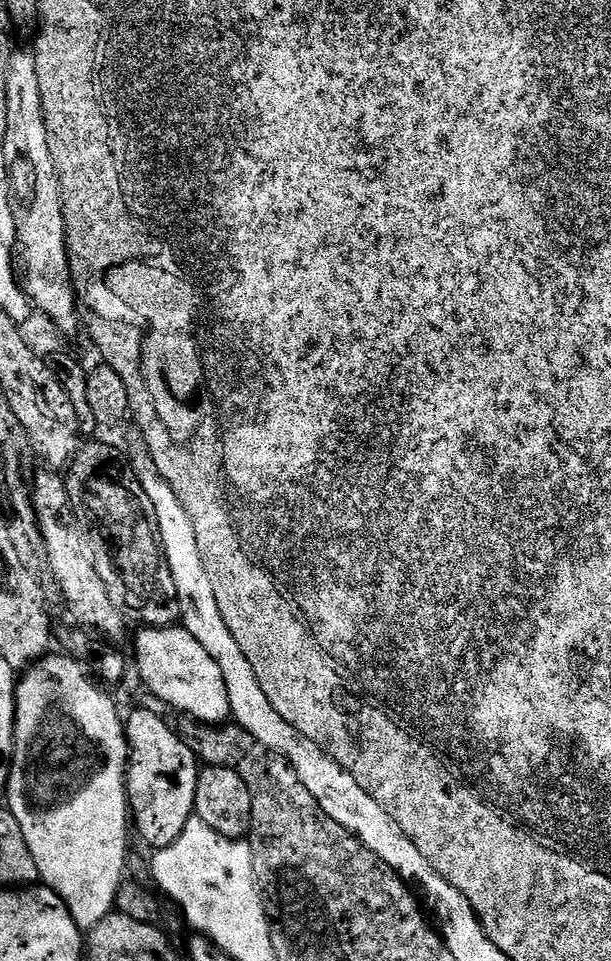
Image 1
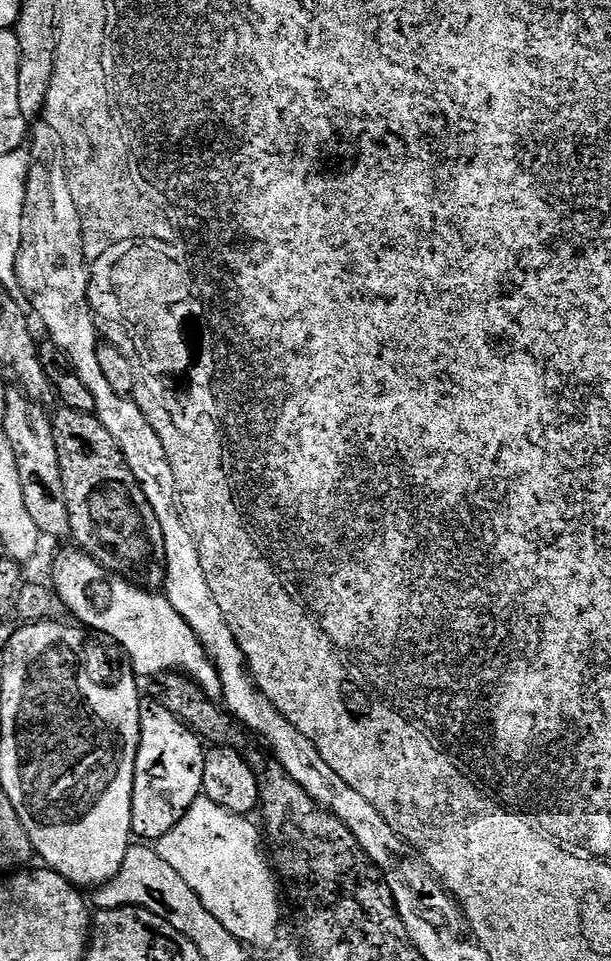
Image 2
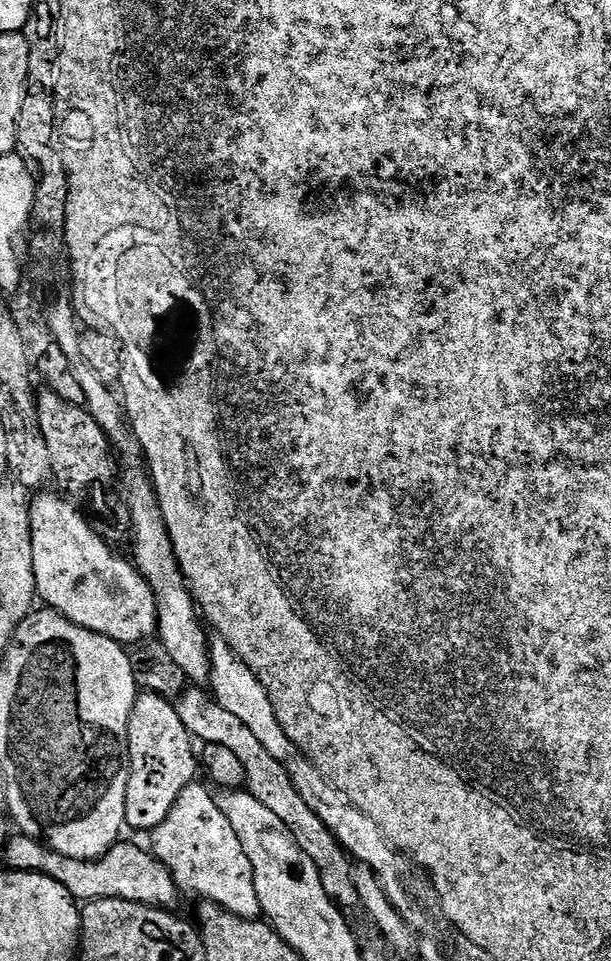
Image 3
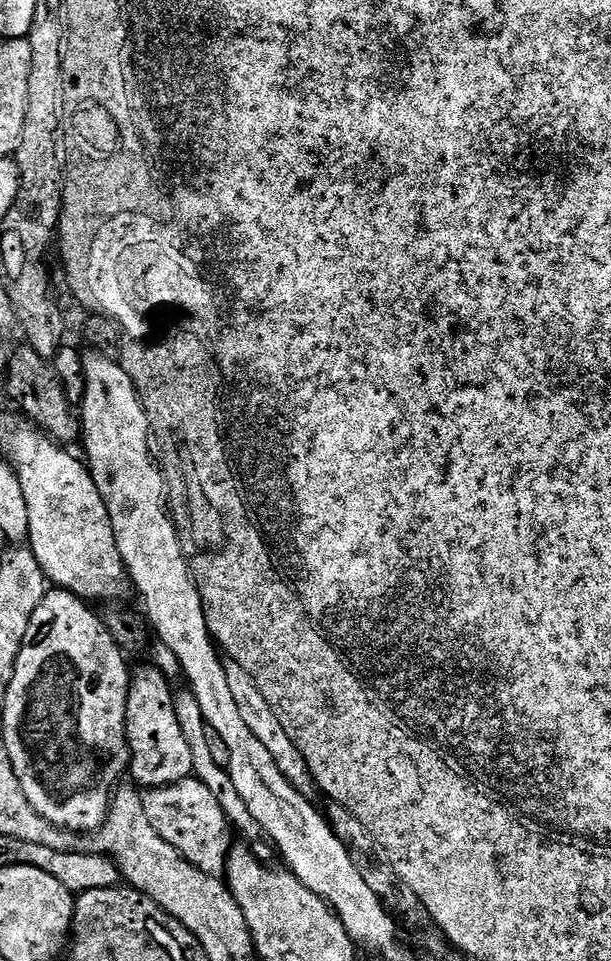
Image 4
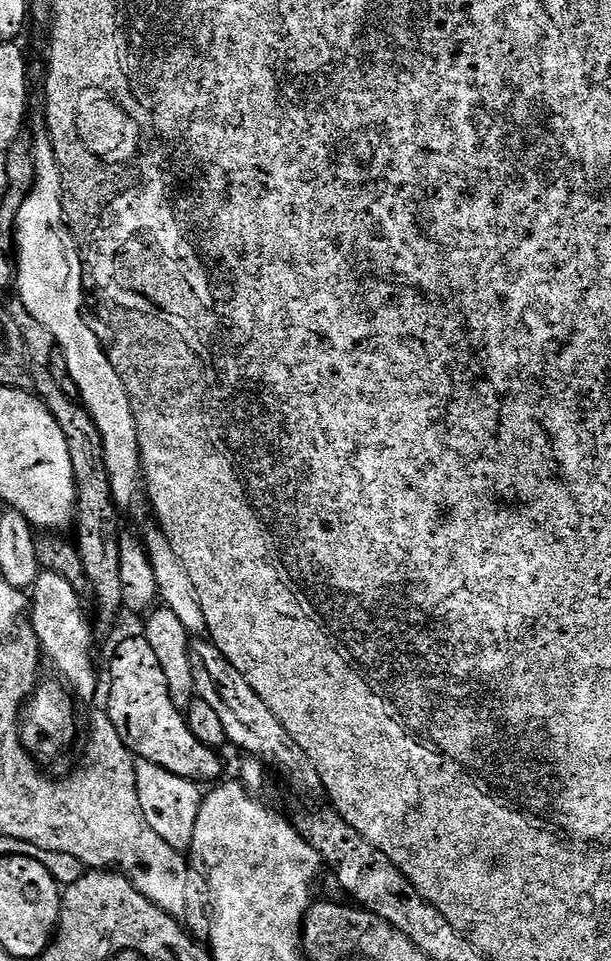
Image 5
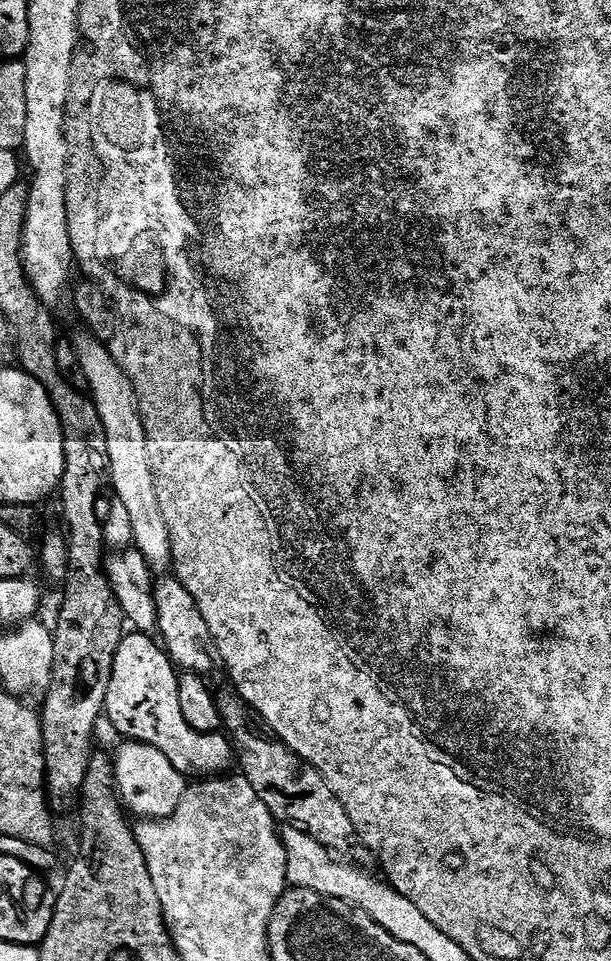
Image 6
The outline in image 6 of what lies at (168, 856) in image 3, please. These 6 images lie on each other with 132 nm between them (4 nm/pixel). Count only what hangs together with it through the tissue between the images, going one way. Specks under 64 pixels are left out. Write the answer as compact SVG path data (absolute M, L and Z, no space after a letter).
M130 740L121 743L121 745L121 748L115 749L114 752L114 763L116 765L114 783L123 807L129 813L137 812L137 817L145 820L164 820L166 817L175 814L178 802L182 802L184 797L185 776L178 770L174 770L174 766L170 766L170 758L166 758L166 754L162 754L162 750L158 750L154 746L140 744L137 740Z

